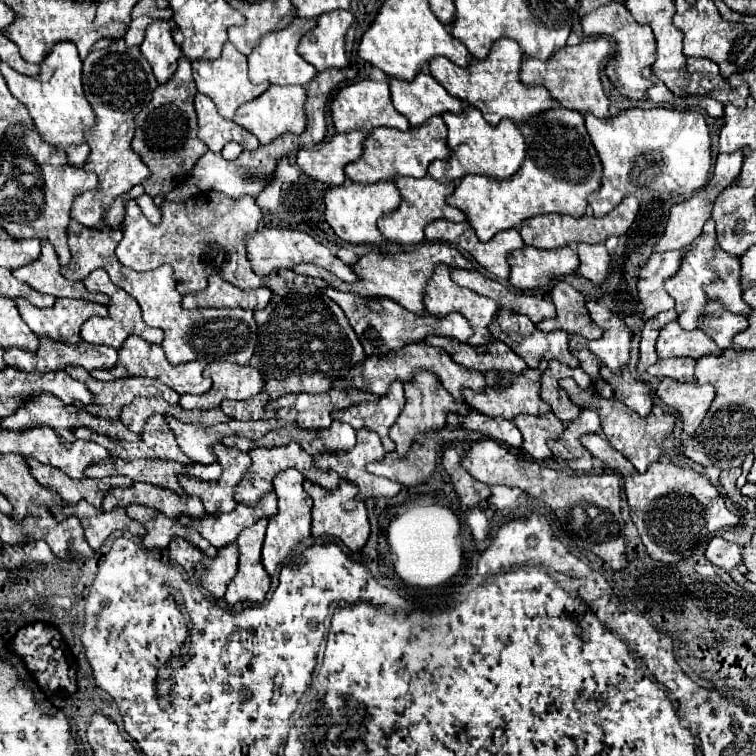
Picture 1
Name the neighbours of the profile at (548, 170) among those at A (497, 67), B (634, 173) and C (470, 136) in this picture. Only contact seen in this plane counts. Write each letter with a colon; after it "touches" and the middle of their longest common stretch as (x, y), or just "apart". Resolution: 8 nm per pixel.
A: touches (539, 114)
B: touches (599, 160)
C: touches (503, 179)

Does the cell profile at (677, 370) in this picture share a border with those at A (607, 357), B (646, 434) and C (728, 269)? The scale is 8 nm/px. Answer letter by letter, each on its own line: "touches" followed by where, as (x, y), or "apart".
A: apart
B: apart
C: apart

